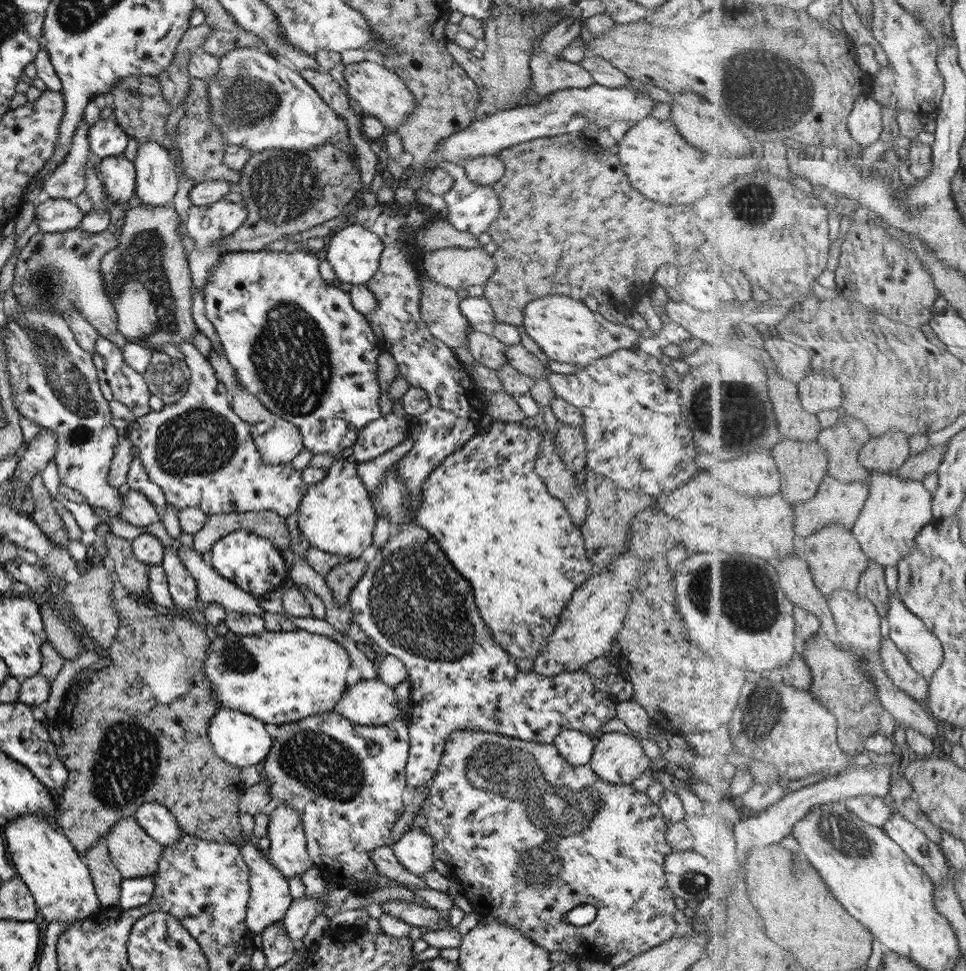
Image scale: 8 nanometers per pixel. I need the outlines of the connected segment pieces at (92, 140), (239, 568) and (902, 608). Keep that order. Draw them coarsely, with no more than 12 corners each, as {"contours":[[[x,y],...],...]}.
{"contours":[[[113,116],[88,128],[100,159],[123,154],[127,136]],[[235,530],[215,541],[210,567],[253,596],[290,570],[266,538]],[[890,594],[889,636],[930,680],[945,658],[922,618]]]}

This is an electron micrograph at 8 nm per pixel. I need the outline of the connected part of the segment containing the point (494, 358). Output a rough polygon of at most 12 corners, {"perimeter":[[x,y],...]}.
{"perimeter":[[474,330],[465,336],[471,356],[485,368],[506,363],[507,346]]}

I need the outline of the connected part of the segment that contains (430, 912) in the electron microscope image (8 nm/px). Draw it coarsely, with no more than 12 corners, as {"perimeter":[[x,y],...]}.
{"perimeter":[[383,902],[381,911],[410,927],[449,929],[446,916],[414,902]]}

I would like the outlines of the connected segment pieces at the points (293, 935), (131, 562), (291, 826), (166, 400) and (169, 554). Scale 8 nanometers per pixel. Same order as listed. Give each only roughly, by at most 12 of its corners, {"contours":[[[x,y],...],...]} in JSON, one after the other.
{"contours":[[[309,895],[291,902],[283,932],[299,945],[311,921],[323,914]],[[109,533],[104,543],[127,595],[149,603],[148,566],[130,541]],[[296,810],[267,811],[266,859],[286,878],[312,866]],[[157,349],[141,375],[150,394],[171,404],[185,394],[185,362]],[[164,547],[163,569],[174,605],[197,613],[195,579],[172,547]]]}

